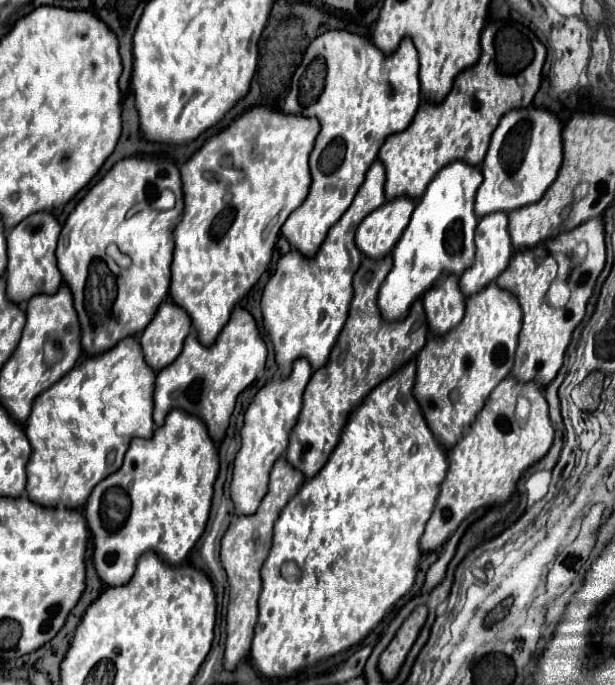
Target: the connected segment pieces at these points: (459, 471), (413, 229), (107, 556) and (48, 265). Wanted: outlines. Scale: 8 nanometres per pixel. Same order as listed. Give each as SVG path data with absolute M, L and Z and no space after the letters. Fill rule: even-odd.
M511 376L499 382L497 388L491 392L485 408L477 414L477 420L469 426L469 430L465 430L463 438L447 454L447 476L441 484L441 494L437 498L431 520L427 522L427 528L421 536L421 552L429 554L441 548L457 530L457 526L477 508L509 502L517 490L519 478L525 474L527 468L531 468L549 452L551 444L553 426L549 422L549 410L543 390L533 382L523 384ZM519 396L527 396L531 402L531 414L525 428L519 428L513 416Z
M451 162L431 180L421 200L417 200L411 222L393 248L393 268L379 290L379 312L385 322L403 320L411 304L429 292L443 274L461 276L475 258L473 234L479 218L475 216L475 192L481 184L481 170L465 162Z
M171 410L165 418L165 424L155 430L153 438L131 440L123 466L97 484L83 508L83 516L87 516L87 526L93 540L93 566L103 586L109 588L127 584L135 572L139 556L145 552L155 552L165 564L179 566L205 530L217 472L219 454L215 442L209 438L205 424L195 420L195 416L187 416L185 412Z
M37 212L21 220L11 232L7 232L7 298L11 302L27 302L35 294L55 294L61 288L61 274L55 264L55 246L61 226L49 212Z

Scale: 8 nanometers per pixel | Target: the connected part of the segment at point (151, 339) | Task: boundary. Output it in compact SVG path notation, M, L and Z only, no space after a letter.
M165 300L139 338L147 366L153 368L153 372L169 366L181 354L189 332L191 320L185 310L175 306L171 300Z

